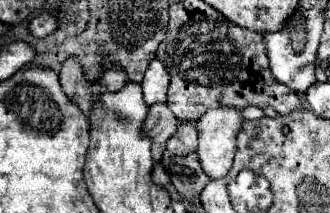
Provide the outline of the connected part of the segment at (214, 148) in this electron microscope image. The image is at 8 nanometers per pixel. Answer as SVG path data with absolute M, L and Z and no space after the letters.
M215 107L209 109L199 121L199 161L203 171L211 179L221 179L233 165L237 153L237 133L243 125L241 109L237 107Z

